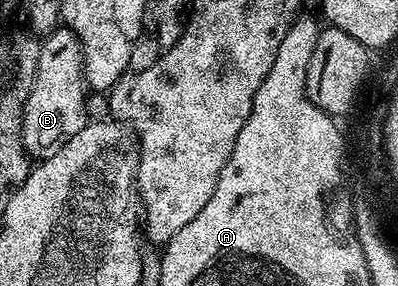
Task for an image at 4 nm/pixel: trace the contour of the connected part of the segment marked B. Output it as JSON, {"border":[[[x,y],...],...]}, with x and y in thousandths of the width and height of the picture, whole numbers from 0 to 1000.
{"border":[[[138,98],[106,136],[88,290],[68,360],[58,367],[58,514],[80,556],[106,559],[133,545],[133,531],[153,531],[158,507],[219,441],[221,318],[209,269],[211,199],[198,140],[178,105]]]}

